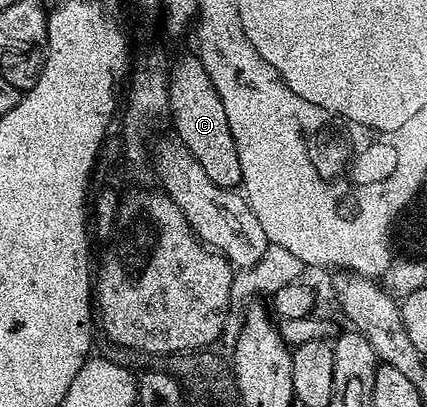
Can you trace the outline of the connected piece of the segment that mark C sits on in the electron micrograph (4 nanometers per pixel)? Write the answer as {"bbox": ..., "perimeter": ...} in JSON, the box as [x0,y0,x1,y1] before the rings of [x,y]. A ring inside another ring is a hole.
{"bbox":[169,54,241,189],"perimeter":[[[195,54],[181,56],[174,62],[169,73],[169,116],[176,139],[181,140],[191,150],[191,154],[207,170],[207,178],[215,182],[215,186],[236,189],[241,183],[239,170],[239,150],[235,150],[235,138],[231,138],[231,126],[227,126],[227,113],[223,110],[223,102],[219,102],[219,94],[203,66],[203,62]]]}

